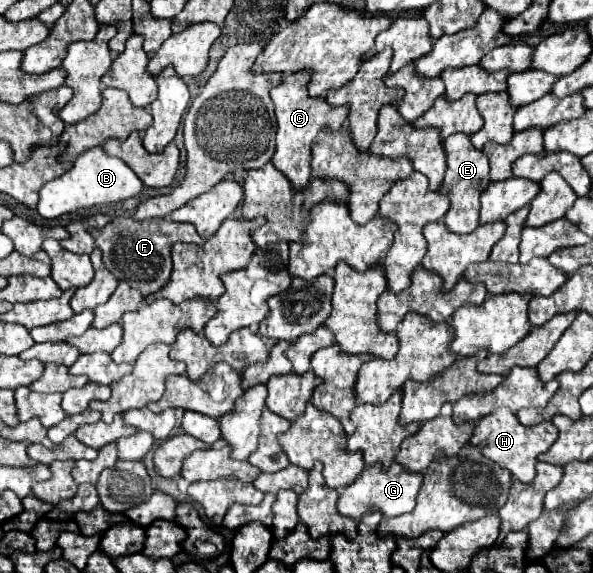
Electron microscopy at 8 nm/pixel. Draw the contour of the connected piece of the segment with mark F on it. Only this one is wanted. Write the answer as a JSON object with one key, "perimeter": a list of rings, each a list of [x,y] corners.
{"perimeter":[[[115,218],[105,228],[99,230],[97,246],[103,252],[105,268],[117,278],[129,282],[137,288],[143,296],[155,294],[169,282],[169,274],[173,270],[171,264],[171,246],[175,242],[191,242],[203,244],[203,238],[197,234],[193,224],[179,224],[165,218],[151,218],[151,220],[135,220],[135,218]]]}

